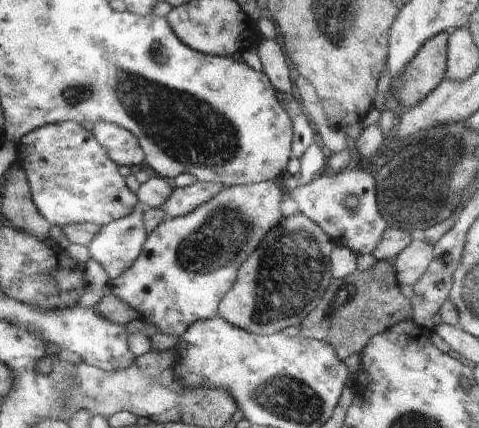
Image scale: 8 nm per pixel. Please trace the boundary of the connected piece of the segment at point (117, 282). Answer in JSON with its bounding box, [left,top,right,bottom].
[112,181,284,339]

